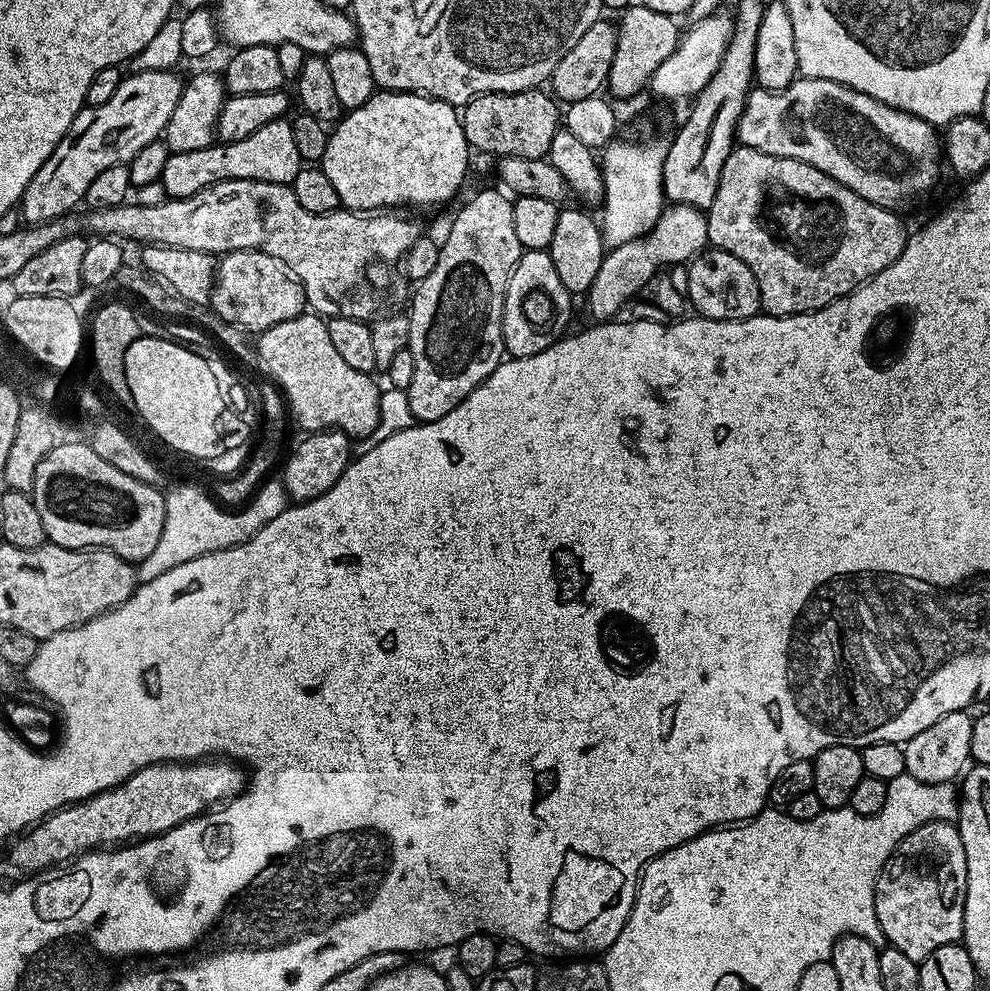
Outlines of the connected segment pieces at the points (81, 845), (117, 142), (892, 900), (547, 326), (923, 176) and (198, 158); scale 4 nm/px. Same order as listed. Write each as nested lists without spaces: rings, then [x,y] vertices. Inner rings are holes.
[[[224,758],[211,762],[151,764],[116,787],[79,804],[65,806],[51,816],[45,816],[40,823],[33,824],[9,850],[8,864],[14,871],[24,872],[20,874],[36,874],[32,872],[52,868],[63,860],[71,861],[101,846],[124,846],[149,836],[158,836],[245,791],[246,776],[239,770],[235,763]]]
[[[172,70],[132,72],[121,79],[118,90],[110,94],[110,102],[81,108],[62,142],[58,142],[50,158],[42,162],[38,174],[34,174],[26,186],[22,197],[23,219],[33,225],[61,218],[83,201],[90,182],[94,182],[102,170],[115,164],[129,164],[142,146],[161,139],[186,87],[185,81],[180,81],[176,74]]]
[[[932,820],[910,833],[876,879],[876,921],[881,937],[917,962],[938,946],[957,943],[964,935],[967,873],[966,850],[955,823]]]
[[[525,251],[510,274],[508,289],[504,295],[504,346],[509,357],[533,356],[549,348],[555,340],[565,335],[564,327],[572,316],[573,297],[562,286],[562,278],[558,278],[558,270],[554,270],[554,262],[547,251]]]
[[[805,76],[796,79],[790,87],[781,92],[768,92],[759,86],[753,87],[752,91],[748,93],[748,101],[745,102],[744,109],[742,110],[738,140],[745,148],[756,148],[759,152],[765,152],[771,156],[781,156],[782,158],[790,158],[798,162],[813,164],[815,168],[822,170],[830,178],[837,180],[842,186],[854,190],[854,194],[858,194],[862,198],[866,198],[883,208],[895,209],[897,207],[896,204],[910,199],[911,196],[920,196],[923,192],[928,192],[935,186],[936,179],[940,176],[940,152],[942,156],[942,144],[941,141],[940,144],[936,141],[936,132],[937,129],[922,118],[911,116],[908,112],[892,108],[889,104],[878,102],[874,98],[870,98],[870,94],[862,94],[858,90],[847,88],[844,84],[839,84],[826,78],[810,78]]]
[[[281,118],[262,126],[262,130],[254,130],[254,134],[236,140],[233,144],[216,142],[202,150],[171,153],[160,175],[159,184],[171,199],[181,200],[223,180],[261,180],[291,185],[301,167],[298,149],[294,147],[291,123]]]

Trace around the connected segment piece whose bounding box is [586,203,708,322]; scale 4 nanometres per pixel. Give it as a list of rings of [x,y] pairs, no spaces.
[[[669,203],[661,212],[658,222],[644,236],[626,242],[622,246],[605,251],[604,261],[586,293],[592,320],[607,322],[617,315],[616,312],[639,288],[652,280],[652,275],[661,268],[673,264],[685,264],[705,251],[708,244],[708,217],[703,211],[689,204]]]

